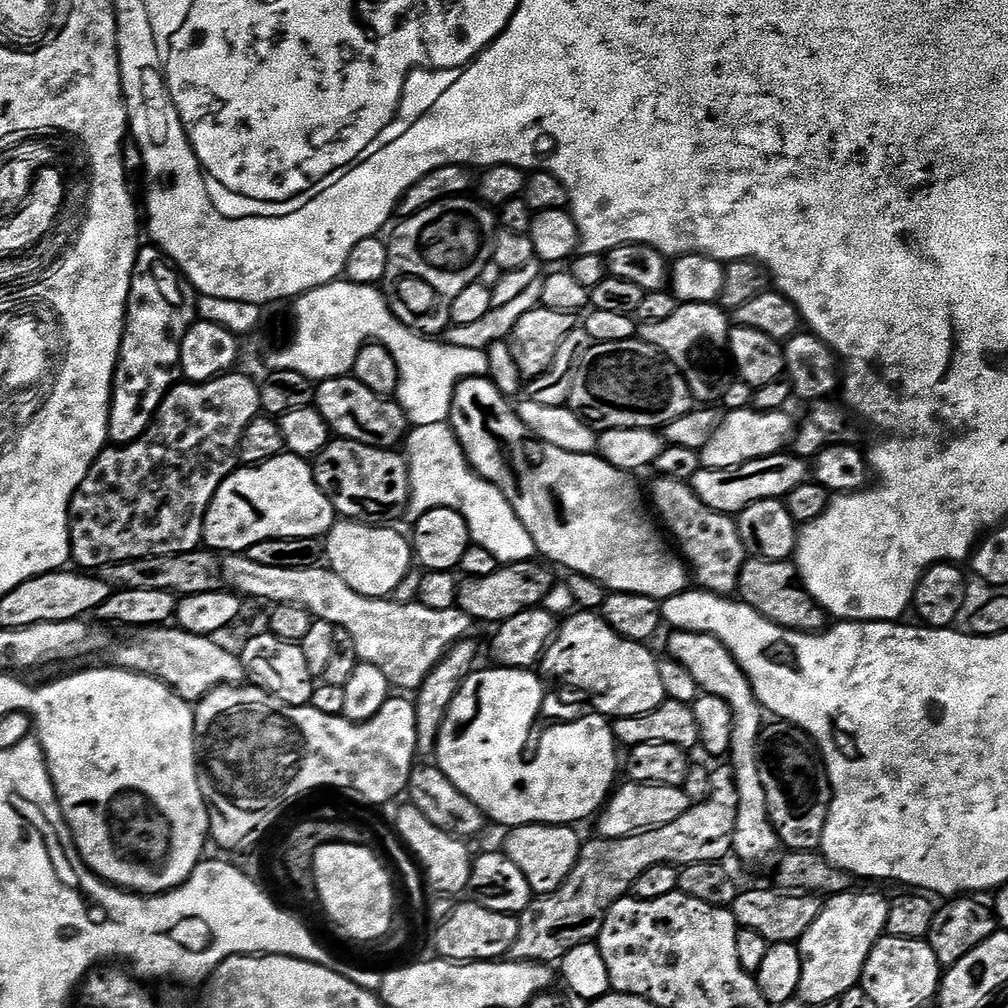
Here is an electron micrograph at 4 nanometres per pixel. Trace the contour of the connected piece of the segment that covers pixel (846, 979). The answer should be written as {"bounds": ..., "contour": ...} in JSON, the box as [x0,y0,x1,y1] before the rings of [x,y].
{"bounds":[798,890,889,1006],"contour":[[[849,890],[837,892],[827,897],[824,909],[814,918],[814,926],[802,934],[798,941],[802,958],[802,982],[798,982],[798,996],[805,1005],[823,1006],[826,1002],[836,1002],[846,990],[857,987],[862,978],[862,970],[866,966],[866,958],[870,958],[870,950],[885,935],[888,926],[889,897],[880,892],[856,892]]]}

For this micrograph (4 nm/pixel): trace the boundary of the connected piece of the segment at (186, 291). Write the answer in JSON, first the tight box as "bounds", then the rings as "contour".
{"bounds":[108,246,198,445],"contour":[[[155,246],[141,247],[132,271],[128,313],[124,319],[124,337],[120,343],[120,363],[116,366],[112,383],[108,438],[113,445],[129,444],[140,437],[151,426],[166,394],[170,389],[175,388],[181,379],[178,367],[180,347],[182,346],[182,338],[186,338],[186,330],[190,330],[190,326],[195,324],[198,319],[196,300],[198,301],[198,293],[192,283],[184,279],[180,269],[159,248]]]}

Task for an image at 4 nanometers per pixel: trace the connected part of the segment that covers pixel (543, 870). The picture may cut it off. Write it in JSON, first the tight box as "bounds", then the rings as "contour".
{"bounds":[502,824,582,896],"contour":[[[523,824],[507,833],[502,850],[510,862],[522,870],[533,893],[536,896],[548,896],[558,890],[562,882],[566,882],[570,870],[574,870],[574,862],[578,862],[582,836],[576,831],[575,827],[567,824]]]}

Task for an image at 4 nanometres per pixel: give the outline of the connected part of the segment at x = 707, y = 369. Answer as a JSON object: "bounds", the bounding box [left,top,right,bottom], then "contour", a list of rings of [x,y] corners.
{"bounds":[638,303,734,406],"contour":[[[719,303],[681,304],[680,308],[674,310],[674,314],[670,314],[670,318],[666,318],[663,322],[640,324],[638,336],[650,346],[654,346],[670,363],[675,364],[681,372],[686,374],[688,383],[692,385],[693,401],[704,406],[712,406],[723,401],[726,390],[732,385],[734,379],[734,365],[728,354],[729,327],[729,313],[721,308]]]}

